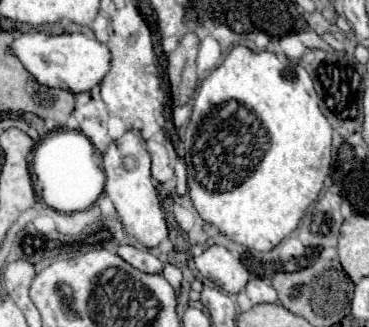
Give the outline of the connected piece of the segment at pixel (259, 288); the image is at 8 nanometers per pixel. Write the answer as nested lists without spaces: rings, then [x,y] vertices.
[[[251,276],[247,286],[245,286],[247,296],[251,298],[253,304],[263,304],[263,302],[277,302],[277,292],[273,290],[273,286],[259,278],[259,276]]]

